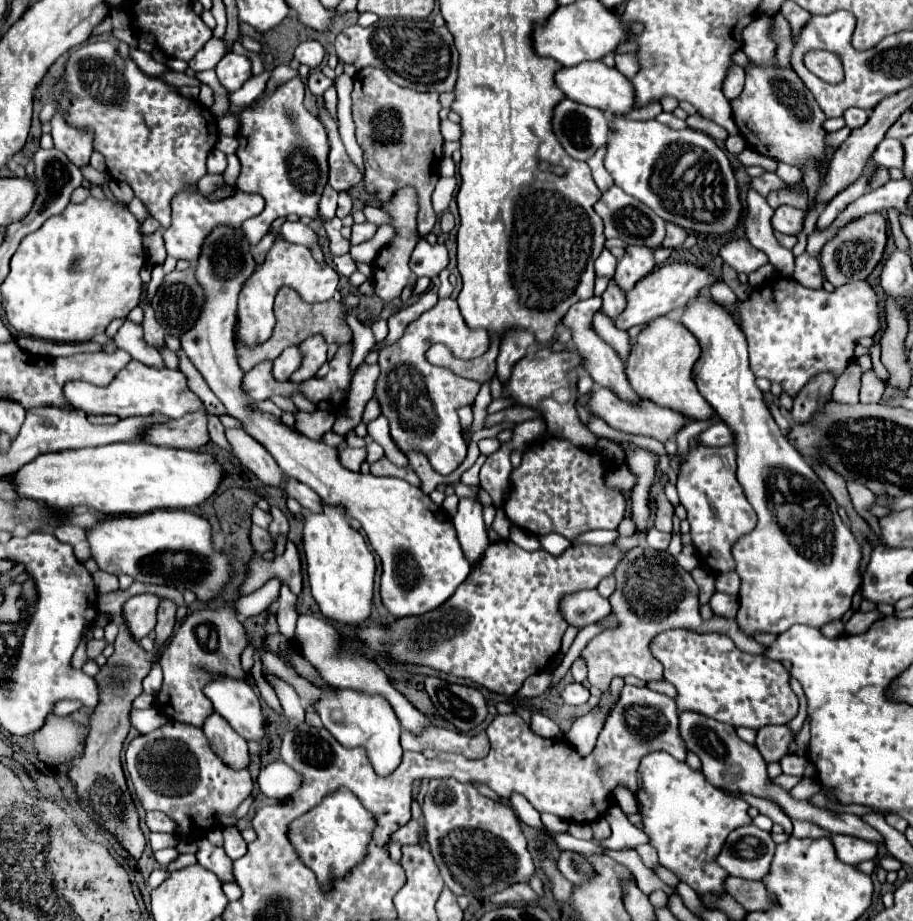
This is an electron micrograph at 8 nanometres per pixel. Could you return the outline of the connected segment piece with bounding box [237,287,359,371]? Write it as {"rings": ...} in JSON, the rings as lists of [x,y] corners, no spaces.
{"rings":[[[282,287],[277,293],[277,301],[275,301],[275,317],[277,317],[277,327],[273,331],[273,337],[269,341],[265,341],[263,345],[255,345],[255,347],[245,347],[245,345],[237,345],[237,357],[239,357],[239,365],[243,371],[249,371],[251,367],[247,367],[247,351],[255,353],[255,357],[261,359],[275,359],[277,355],[281,355],[283,349],[291,347],[291,345],[299,345],[303,340],[312,335],[323,335],[327,343],[337,343],[343,345],[345,341],[351,341],[351,327],[347,325],[347,313],[351,309],[357,309],[359,305],[359,297],[355,295],[347,295],[343,297],[343,301],[323,301],[323,303],[308,304],[299,297],[297,291],[289,287]]]}

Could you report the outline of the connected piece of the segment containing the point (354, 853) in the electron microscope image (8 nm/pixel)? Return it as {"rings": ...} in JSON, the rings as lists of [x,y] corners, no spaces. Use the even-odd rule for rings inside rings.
{"rings":[[[339,789],[337,793],[327,795],[315,809],[295,819],[289,827],[289,839],[303,863],[315,871],[321,889],[329,891],[335,879],[341,879],[349,873],[349,869],[363,861],[373,827],[375,821],[359,803],[359,799],[347,789]]]}

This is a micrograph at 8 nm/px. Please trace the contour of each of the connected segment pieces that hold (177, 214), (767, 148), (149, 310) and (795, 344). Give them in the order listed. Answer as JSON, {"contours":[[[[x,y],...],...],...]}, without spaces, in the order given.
{"contours":[[[[189,187],[187,191],[179,193],[179,195],[171,201],[171,207],[173,207],[171,225],[163,231],[167,255],[171,255],[171,257],[175,257],[175,259],[185,259],[185,261],[197,261],[199,251],[201,251],[201,243],[205,241],[205,237],[209,235],[211,229],[215,229],[217,225],[241,227],[243,221],[247,221],[249,217],[255,217],[255,215],[259,215],[259,213],[263,211],[265,201],[263,201],[261,195],[235,191],[233,197],[225,199],[225,201],[211,203],[211,201],[207,201],[203,195],[197,193],[197,187]]],[[[749,61],[745,67],[743,93],[731,101],[731,109],[733,121],[745,137],[749,149],[755,149],[773,161],[795,165],[801,173],[811,159],[817,161],[819,169],[823,167],[827,149],[823,143],[827,135],[823,123],[827,117],[793,69],[781,67],[777,61],[775,67],[755,67],[755,63]]],[[[143,283],[143,291],[141,291],[139,307],[145,311],[145,317],[143,317],[145,341],[147,341],[149,345],[153,345],[155,349],[157,349],[157,347],[165,347],[165,341],[163,341],[165,331],[163,331],[163,327],[159,327],[159,323],[157,323],[157,319],[155,319],[155,313],[153,313],[153,307],[151,307],[151,303],[145,299],[145,295],[147,295],[147,285]]],[[[771,277],[747,299],[737,301],[735,307],[749,343],[753,373],[779,383],[789,397],[795,397],[823,371],[839,379],[855,361],[859,339],[875,337],[881,331],[879,299],[867,281],[847,283],[829,293],[825,289],[807,289],[791,277]]]]}

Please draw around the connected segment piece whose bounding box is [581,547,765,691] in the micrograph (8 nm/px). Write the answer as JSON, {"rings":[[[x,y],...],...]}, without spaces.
{"rings":[[[633,547],[619,561],[615,569],[615,579],[617,579],[617,589],[609,601],[613,607],[613,615],[619,619],[619,627],[599,633],[581,651],[581,659],[587,663],[589,669],[589,683],[601,691],[607,691],[613,677],[635,675],[647,683],[661,681],[663,667],[651,655],[649,641],[665,629],[687,629],[695,633],[725,633],[727,637],[733,639],[733,643],[741,651],[755,653],[755,655],[763,655],[765,651],[765,645],[747,637],[737,627],[735,619],[723,619],[723,617],[713,617],[711,621],[701,619],[699,601],[697,601],[699,589],[691,573],[679,567],[675,557],[671,557],[667,551]]]}

